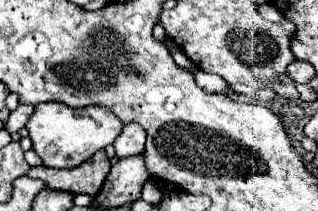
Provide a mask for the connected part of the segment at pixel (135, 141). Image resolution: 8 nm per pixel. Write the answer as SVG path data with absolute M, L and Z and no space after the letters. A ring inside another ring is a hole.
M138 123L124 125L122 133L116 137L113 146L115 154L120 157L129 157L142 153L146 143L146 131Z

